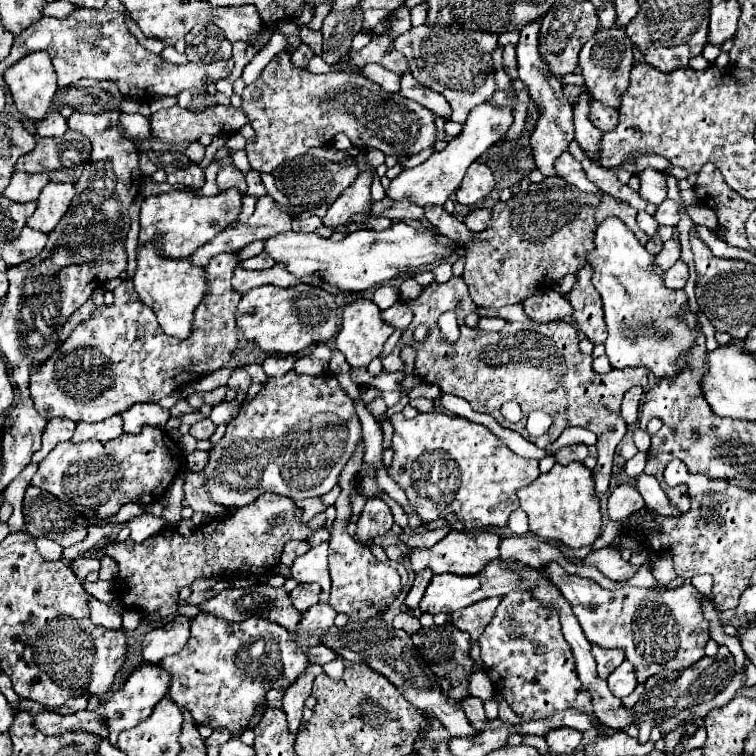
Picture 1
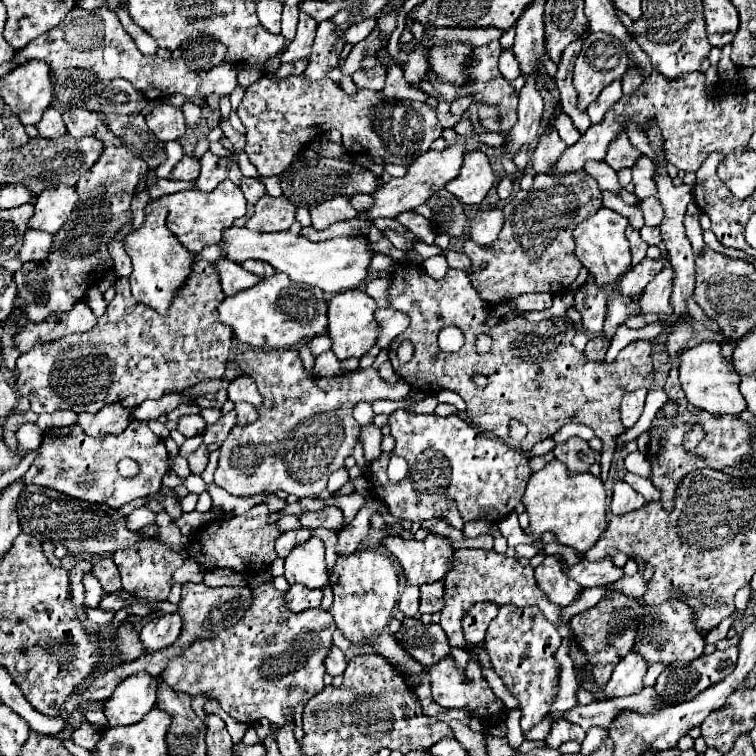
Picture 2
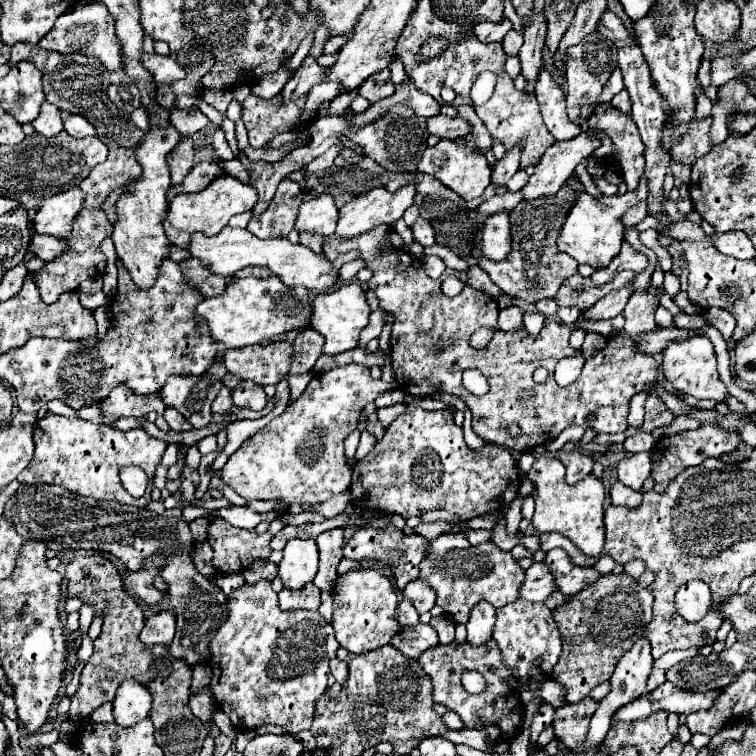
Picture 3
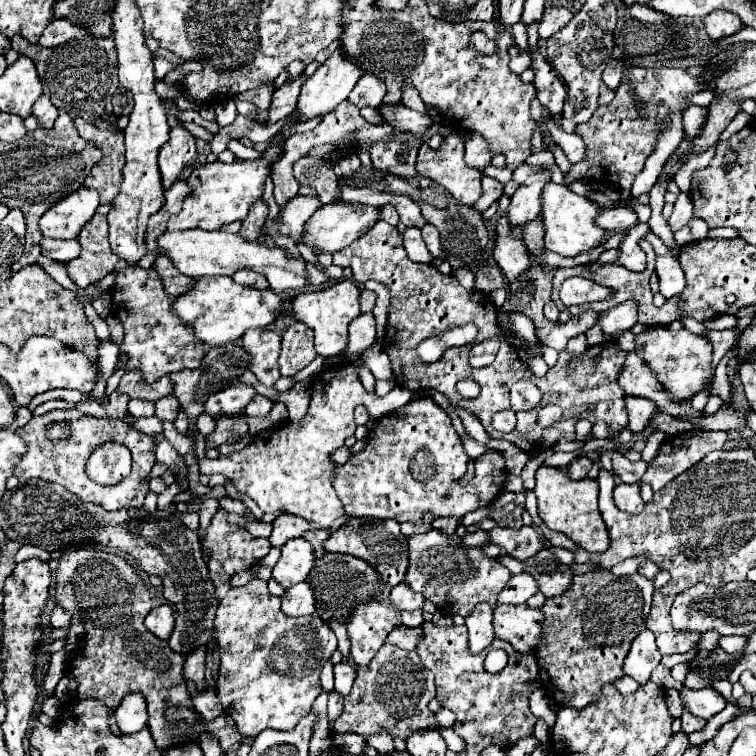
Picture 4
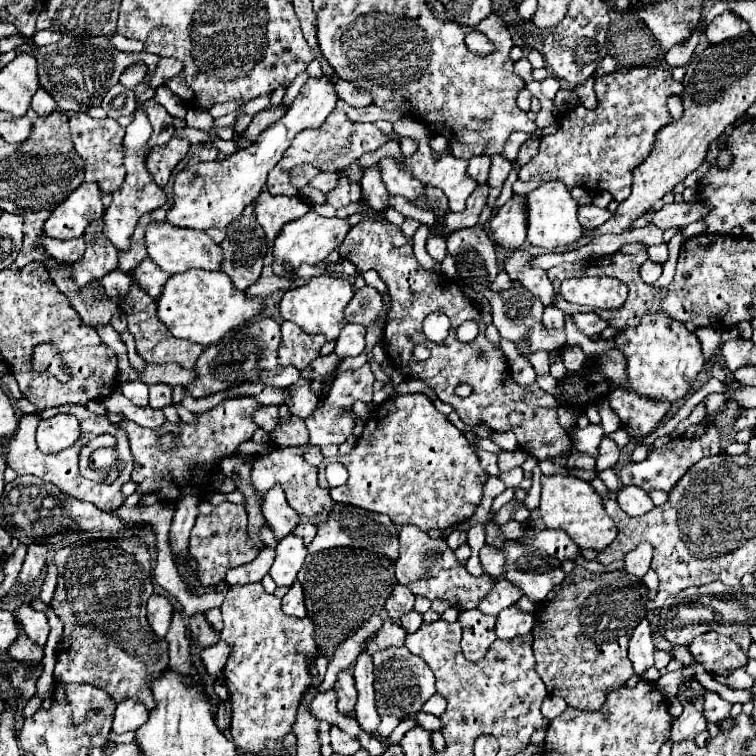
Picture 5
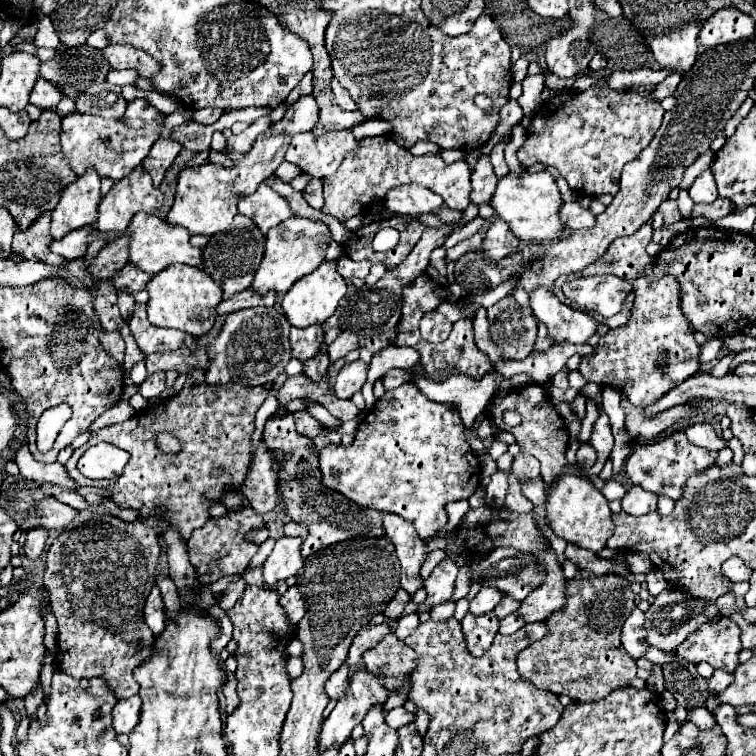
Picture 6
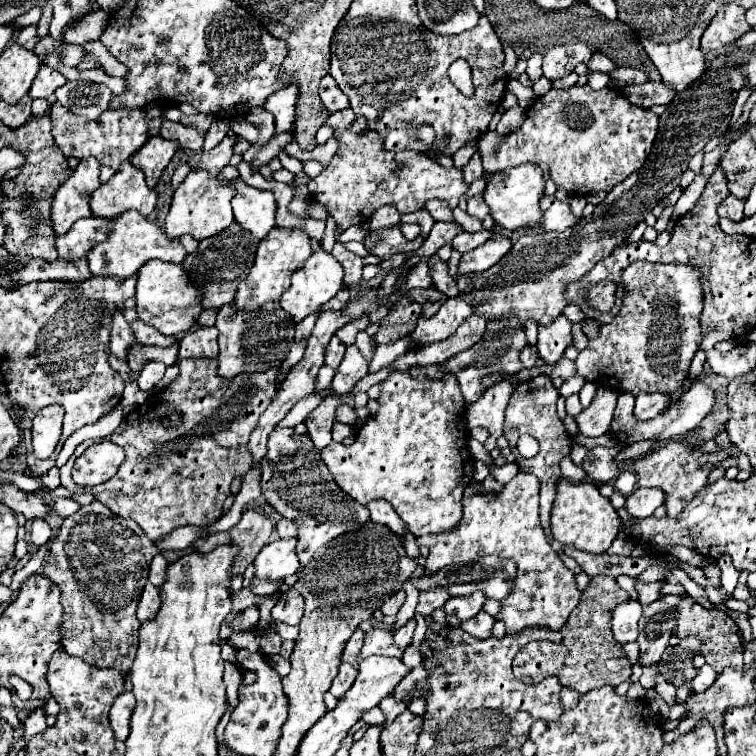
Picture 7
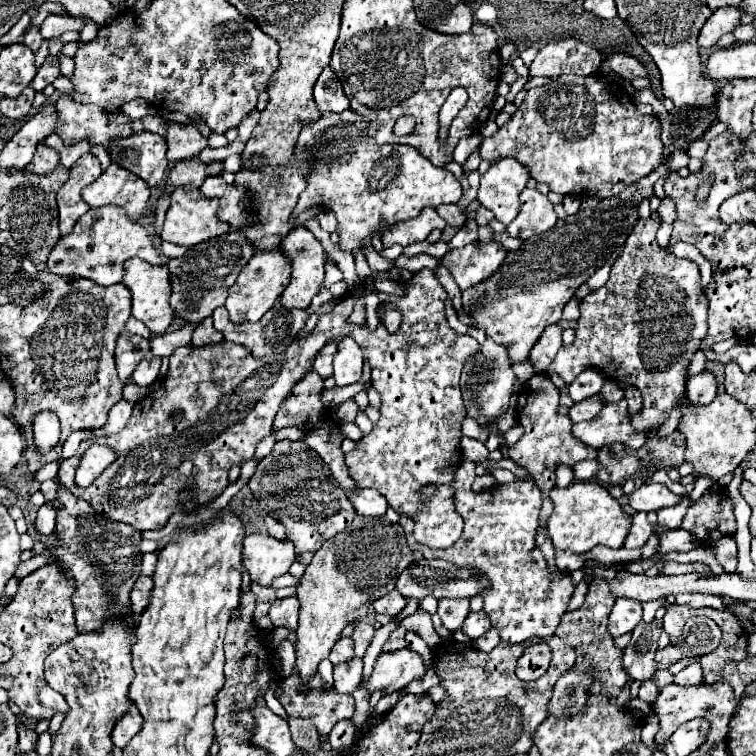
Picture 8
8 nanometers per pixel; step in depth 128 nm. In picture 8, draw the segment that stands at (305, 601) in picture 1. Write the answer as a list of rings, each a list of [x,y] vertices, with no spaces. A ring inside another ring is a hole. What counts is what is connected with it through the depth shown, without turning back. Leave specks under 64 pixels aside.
[[[296,596],[274,600],[270,606],[270,612],[268,612],[272,624],[296,630],[298,628],[298,606],[300,604],[298,604]]]

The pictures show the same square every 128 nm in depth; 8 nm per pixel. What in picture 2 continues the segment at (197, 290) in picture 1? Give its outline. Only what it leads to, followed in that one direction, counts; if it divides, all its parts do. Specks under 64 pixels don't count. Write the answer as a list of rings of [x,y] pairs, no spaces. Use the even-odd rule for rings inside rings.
[[[158,208],[150,214],[144,216],[144,222],[138,230],[132,230],[130,234],[124,236],[124,250],[132,260],[132,274],[130,274],[130,286],[132,286],[132,296],[148,306],[152,306],[154,310],[158,310],[160,314],[166,312],[174,290],[180,288],[180,284],[184,284],[186,274],[192,266],[192,258],[194,254],[188,252],[178,240],[176,236],[172,236],[172,232],[168,232],[166,228],[166,208]]]

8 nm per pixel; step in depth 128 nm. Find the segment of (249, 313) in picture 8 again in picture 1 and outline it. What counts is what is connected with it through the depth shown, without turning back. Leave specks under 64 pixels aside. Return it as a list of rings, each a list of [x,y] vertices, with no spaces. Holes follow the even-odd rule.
[[[480,104],[476,106],[470,114],[468,120],[464,122],[464,130],[448,142],[448,146],[442,152],[432,152],[428,160],[414,168],[406,168],[398,178],[390,182],[386,188],[386,198],[392,202],[414,202],[418,206],[428,206],[428,204],[444,204],[448,196],[460,186],[468,166],[478,160],[496,140],[504,138],[506,130],[512,124],[512,108],[496,108],[492,104]]]

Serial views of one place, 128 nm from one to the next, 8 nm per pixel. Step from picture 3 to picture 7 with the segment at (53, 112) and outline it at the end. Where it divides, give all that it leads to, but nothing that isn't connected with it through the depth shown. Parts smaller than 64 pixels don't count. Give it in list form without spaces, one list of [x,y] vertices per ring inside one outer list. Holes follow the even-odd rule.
[[[42,66],[36,80],[32,82],[32,88],[28,94],[32,98],[48,98],[62,84],[66,84],[66,78],[58,70],[54,70],[50,66]]]

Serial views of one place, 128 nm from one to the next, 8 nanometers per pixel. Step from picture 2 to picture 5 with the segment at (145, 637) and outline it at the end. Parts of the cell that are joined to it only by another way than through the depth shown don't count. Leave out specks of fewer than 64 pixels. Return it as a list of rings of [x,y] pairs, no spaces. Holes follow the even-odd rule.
[[[152,594],[148,600],[148,622],[152,626],[152,630],[156,632],[156,636],[164,638],[170,626],[170,618],[172,618],[172,604],[166,596],[162,594]]]

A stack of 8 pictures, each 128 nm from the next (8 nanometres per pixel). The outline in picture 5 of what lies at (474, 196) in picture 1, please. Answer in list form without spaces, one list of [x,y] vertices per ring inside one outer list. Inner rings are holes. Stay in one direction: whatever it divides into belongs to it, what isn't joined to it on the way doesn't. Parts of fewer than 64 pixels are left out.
[[[424,134],[424,138],[422,138],[418,150],[416,150],[412,156],[404,156],[404,154],[400,152],[400,144],[394,142],[394,140],[388,140],[388,142],[382,144],[378,150],[374,150],[374,152],[366,152],[366,154],[358,160],[360,170],[366,172],[366,168],[370,168],[370,166],[380,168],[378,162],[380,162],[382,158],[392,158],[392,160],[396,160],[398,164],[404,164],[404,166],[408,168],[408,172],[412,174],[412,178],[420,180],[420,182],[426,184],[426,186],[436,186],[436,188],[440,188],[440,190],[446,194],[452,212],[462,212],[462,210],[464,210],[464,204],[466,204],[466,198],[468,198],[468,196],[474,192],[474,188],[478,186],[478,184],[466,174],[468,160],[464,160],[464,158],[454,158],[452,154],[442,154],[442,156],[438,158],[438,156],[434,154],[434,150],[430,148],[430,144],[428,144],[428,136],[426,136],[426,134]]]

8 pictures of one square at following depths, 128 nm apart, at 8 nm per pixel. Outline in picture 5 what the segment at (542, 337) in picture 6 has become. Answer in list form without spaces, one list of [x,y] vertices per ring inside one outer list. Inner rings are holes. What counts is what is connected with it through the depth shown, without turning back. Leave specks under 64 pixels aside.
[[[544,308],[542,324],[548,330],[564,330],[564,312],[560,308]]]

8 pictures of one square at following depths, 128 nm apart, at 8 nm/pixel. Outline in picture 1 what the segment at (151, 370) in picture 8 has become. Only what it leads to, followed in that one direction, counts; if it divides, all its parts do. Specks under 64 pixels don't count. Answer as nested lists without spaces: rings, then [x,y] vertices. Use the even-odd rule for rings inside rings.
[[[204,418],[204,420],[196,422],[196,424],[192,424],[190,434],[192,434],[196,440],[202,440],[202,438],[210,438],[210,436],[214,434],[214,430],[216,430],[216,426],[212,424],[212,420],[210,420],[210,418]]]

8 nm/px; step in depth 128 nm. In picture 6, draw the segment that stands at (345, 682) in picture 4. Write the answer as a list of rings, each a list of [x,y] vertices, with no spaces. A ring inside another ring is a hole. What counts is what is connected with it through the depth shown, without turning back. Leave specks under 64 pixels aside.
[[[368,668],[354,670],[350,676],[350,686],[348,686],[344,698],[340,698],[336,708],[330,712],[330,716],[322,720],[322,726],[318,732],[318,754],[324,754],[330,748],[342,746],[350,738],[352,728],[364,720],[368,710],[374,704],[384,704],[386,698],[388,698],[388,690],[386,690],[386,676],[384,674],[374,674]]]

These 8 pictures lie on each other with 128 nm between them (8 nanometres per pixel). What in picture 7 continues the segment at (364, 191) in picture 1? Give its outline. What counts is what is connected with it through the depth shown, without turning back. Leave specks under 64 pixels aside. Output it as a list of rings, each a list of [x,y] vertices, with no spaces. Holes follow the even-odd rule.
[[[240,178],[230,180],[230,184],[236,188],[236,196],[232,198],[236,222],[262,240],[276,226],[276,200],[272,192],[252,188]]]

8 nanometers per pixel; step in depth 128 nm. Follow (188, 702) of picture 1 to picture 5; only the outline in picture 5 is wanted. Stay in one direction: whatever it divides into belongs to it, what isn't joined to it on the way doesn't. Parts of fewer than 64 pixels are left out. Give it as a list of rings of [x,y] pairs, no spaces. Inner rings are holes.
[[[244,584],[244,586],[230,586],[226,592],[226,600],[222,604],[222,640],[228,642],[232,654],[224,666],[226,686],[232,700],[232,724],[230,734],[242,752],[260,754],[268,740],[282,740],[292,728],[292,720],[296,720],[296,708],[304,688],[312,684],[308,674],[308,660],[316,658],[316,644],[312,638],[314,626],[310,618],[292,618],[284,616],[280,608],[280,598],[274,594],[266,594],[262,584]]]

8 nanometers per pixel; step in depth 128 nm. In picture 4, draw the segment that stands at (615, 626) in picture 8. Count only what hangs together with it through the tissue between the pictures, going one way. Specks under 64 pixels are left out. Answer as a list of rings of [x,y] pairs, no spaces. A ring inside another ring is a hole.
[[[642,630],[634,642],[632,648],[624,660],[624,672],[632,676],[638,684],[646,684],[652,670],[660,664],[662,654],[656,648],[654,634],[650,630]]]

